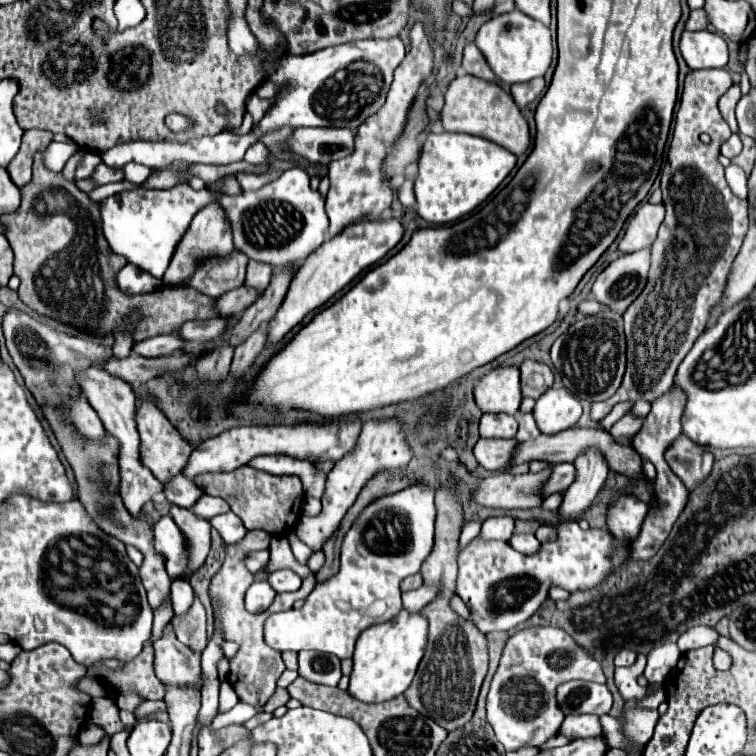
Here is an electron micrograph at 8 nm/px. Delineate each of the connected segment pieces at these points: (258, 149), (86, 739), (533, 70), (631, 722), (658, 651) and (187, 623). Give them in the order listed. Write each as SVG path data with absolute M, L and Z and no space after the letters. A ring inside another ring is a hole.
M254 144L252 148L246 150L244 160L246 160L248 164L266 164L268 156L270 156L270 152L268 152L268 148L266 148L264 144Z
M90 722L90 724L86 724L86 726L80 730L78 740L80 740L82 744L98 744L104 736L106 736L104 728L102 728L102 726L96 726L96 724Z
M512 10L508 14L494 16L488 20L476 36L476 46L486 56L490 68L504 84L516 84L516 82L530 82L532 78L544 76L552 64L554 48L552 48L552 36L550 28L540 24L538 20L526 16L520 10Z
M628 710L626 720L628 720L626 736L644 746L652 738L658 712L656 710Z
M662 644L653 648L647 658L647 665L643 675L649 683L662 683L668 672L676 666L682 652L676 644Z
M200 600L194 602L194 606L190 608L188 614L176 616L174 620L176 620L176 624L174 624L176 638L182 644L186 644L188 648L192 648L194 652L202 654L208 644L208 638L206 638L206 612L204 612L204 606L200 604Z

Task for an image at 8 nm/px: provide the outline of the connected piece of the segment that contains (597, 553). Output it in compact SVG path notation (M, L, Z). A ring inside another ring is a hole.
M578 522L560 524L558 540L542 544L534 556L518 554L506 542L484 542L474 538L458 554L456 594L470 608L470 622L482 632L512 630L526 622L546 600L550 586L562 586L568 592L594 588L628 560L630 544L612 538L604 530L582 530Z

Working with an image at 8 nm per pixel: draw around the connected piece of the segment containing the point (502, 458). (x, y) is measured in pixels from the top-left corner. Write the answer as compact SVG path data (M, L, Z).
M480 438L474 446L474 456L478 464L486 470L502 472L510 468L510 462L514 460L518 440L502 440L502 438Z

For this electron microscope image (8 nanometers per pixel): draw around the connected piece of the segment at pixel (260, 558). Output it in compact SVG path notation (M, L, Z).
M268 550L248 552L242 562L244 562L244 566L246 566L250 572L258 572L258 568L262 568L262 566L268 562Z

